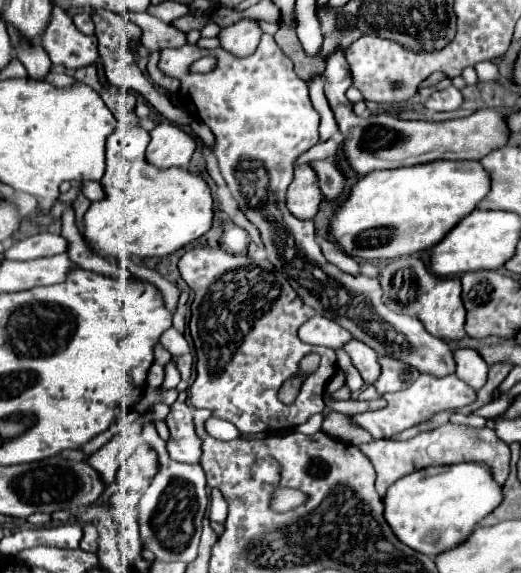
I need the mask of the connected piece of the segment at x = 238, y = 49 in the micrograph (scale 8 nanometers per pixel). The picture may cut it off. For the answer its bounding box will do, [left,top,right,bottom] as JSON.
[221,18,263,56]

